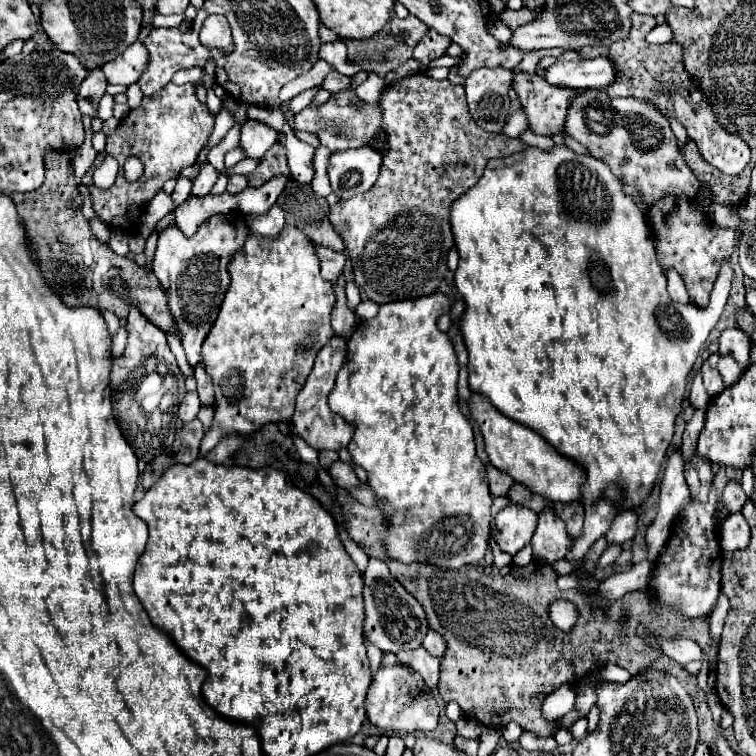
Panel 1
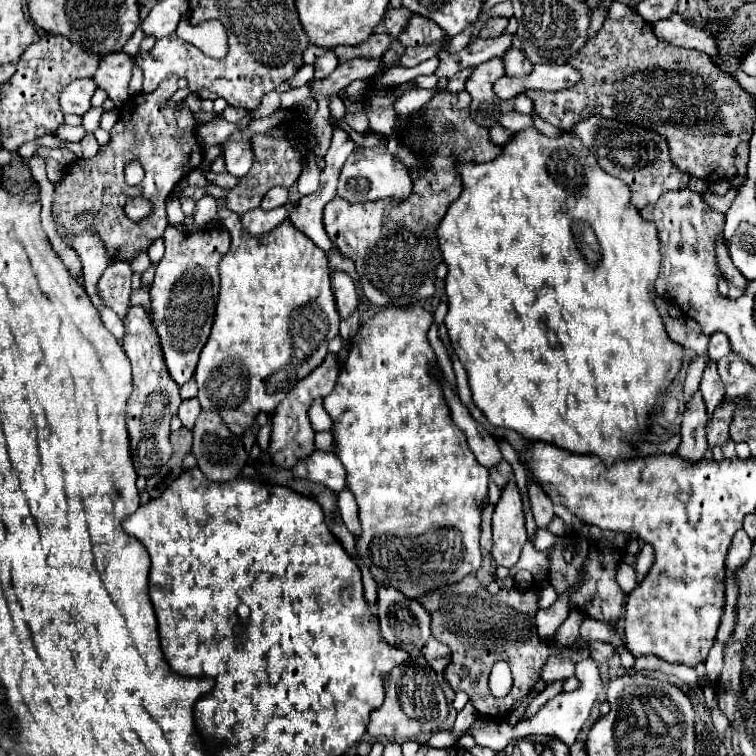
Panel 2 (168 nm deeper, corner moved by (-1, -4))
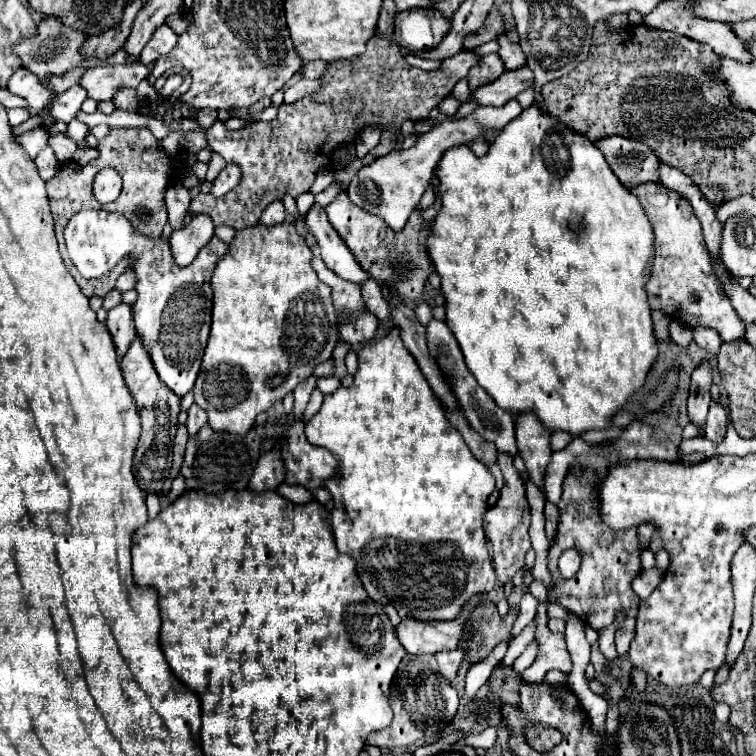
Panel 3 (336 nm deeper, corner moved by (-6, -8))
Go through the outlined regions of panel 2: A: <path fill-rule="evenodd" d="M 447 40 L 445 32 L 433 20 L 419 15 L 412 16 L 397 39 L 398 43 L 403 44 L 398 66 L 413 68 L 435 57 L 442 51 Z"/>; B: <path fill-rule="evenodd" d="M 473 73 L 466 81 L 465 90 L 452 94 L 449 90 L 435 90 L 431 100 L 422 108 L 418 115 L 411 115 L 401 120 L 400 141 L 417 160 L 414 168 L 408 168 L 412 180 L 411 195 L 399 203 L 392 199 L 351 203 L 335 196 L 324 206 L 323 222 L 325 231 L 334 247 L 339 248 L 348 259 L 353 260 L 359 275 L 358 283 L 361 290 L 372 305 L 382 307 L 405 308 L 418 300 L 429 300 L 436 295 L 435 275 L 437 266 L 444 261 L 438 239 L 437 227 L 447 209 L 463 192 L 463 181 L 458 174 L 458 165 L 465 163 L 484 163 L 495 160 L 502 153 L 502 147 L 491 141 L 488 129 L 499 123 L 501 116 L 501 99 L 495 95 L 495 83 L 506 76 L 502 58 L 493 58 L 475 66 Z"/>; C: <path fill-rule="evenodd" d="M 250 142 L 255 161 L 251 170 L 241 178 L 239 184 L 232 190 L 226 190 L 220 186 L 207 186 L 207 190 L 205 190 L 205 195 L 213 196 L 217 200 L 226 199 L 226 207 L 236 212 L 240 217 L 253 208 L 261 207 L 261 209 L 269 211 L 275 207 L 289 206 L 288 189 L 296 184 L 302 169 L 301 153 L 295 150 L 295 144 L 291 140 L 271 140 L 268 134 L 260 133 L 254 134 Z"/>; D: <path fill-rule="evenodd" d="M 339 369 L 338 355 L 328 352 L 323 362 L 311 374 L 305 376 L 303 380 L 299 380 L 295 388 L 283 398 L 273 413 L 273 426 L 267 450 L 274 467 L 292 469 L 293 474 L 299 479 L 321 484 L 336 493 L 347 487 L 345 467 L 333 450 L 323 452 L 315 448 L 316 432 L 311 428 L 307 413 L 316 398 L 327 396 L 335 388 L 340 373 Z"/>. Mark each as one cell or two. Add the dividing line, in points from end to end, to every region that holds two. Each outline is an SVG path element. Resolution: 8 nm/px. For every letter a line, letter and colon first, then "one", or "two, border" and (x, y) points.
A: two, border (446, 37), (430, 45), (406, 46), (403, 48)
B: two, border (464, 90), (470, 95), (468, 107), (470, 116), (479, 125), (487, 129)
C: two, border (287, 189), (281, 185), (271, 187), (260, 199), (260, 206)
D: two, border (315, 450), (312, 450), (304, 458), (300, 459), (292, 468)

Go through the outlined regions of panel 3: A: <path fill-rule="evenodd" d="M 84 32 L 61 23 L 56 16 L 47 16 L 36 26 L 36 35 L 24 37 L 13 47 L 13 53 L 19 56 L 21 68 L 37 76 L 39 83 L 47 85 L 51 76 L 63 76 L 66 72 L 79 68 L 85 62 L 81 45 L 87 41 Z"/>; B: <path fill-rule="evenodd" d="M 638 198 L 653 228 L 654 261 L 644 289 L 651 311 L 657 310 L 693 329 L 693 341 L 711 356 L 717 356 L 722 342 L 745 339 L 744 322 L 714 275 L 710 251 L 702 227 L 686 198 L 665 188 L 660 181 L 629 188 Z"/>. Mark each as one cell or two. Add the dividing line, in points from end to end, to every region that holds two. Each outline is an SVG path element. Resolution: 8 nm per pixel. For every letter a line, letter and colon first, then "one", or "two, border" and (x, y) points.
A: one
B: two, border (692, 328), (694, 326), (705, 326), (713, 329), (722, 341)

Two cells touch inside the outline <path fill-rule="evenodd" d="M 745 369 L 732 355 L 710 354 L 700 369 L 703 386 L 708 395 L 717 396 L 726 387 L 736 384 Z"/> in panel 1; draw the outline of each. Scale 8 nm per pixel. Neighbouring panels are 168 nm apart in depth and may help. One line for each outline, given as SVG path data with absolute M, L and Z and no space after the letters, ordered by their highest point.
M710 354L707 360L702 363L700 372L703 379L703 386L711 397L717 396L727 387L724 380L717 370L720 354Z
M732 355L720 356L719 362L717 362L717 370L727 387L736 384L738 379L743 376L745 369Z

